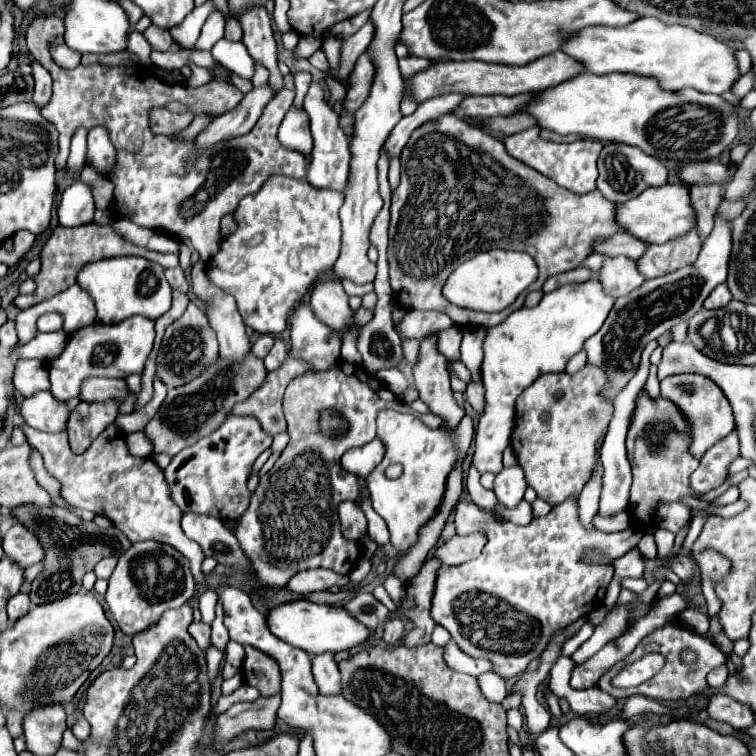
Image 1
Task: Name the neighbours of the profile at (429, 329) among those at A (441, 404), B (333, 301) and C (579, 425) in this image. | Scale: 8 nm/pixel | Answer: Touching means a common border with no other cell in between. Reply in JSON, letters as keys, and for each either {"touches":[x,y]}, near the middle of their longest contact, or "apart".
{"A":{"touches":[427,336]},"B":"apart","C":"apart"}

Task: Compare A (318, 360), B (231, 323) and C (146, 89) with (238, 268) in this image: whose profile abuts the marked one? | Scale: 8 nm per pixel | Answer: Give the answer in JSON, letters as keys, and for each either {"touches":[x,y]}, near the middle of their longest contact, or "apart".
{"A":{"touches":[289,315]},"B":{"touches":[227,294]},"C":{"touches":[264,183]}}

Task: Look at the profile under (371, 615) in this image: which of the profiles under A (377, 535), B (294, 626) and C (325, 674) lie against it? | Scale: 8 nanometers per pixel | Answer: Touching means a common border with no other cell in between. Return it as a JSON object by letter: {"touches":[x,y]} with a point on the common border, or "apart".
{"A":"apart","B":{"touches":[357,619]},"C":"apart"}

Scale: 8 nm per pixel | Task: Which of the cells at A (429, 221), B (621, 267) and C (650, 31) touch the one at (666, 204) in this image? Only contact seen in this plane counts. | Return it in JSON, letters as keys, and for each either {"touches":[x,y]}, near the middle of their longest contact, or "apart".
{"A":{"touches":[618,220]},"B":"apart","C":"apart"}

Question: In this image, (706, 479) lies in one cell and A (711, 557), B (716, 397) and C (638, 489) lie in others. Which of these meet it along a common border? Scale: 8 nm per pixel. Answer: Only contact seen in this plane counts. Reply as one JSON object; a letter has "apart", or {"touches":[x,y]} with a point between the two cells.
{"A":"apart","B":{"touches":[714,443]},"C":{"touches":[689,480]}}

